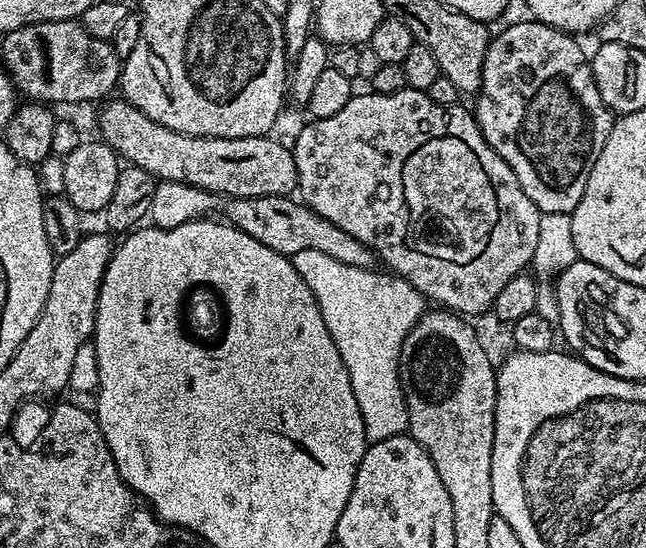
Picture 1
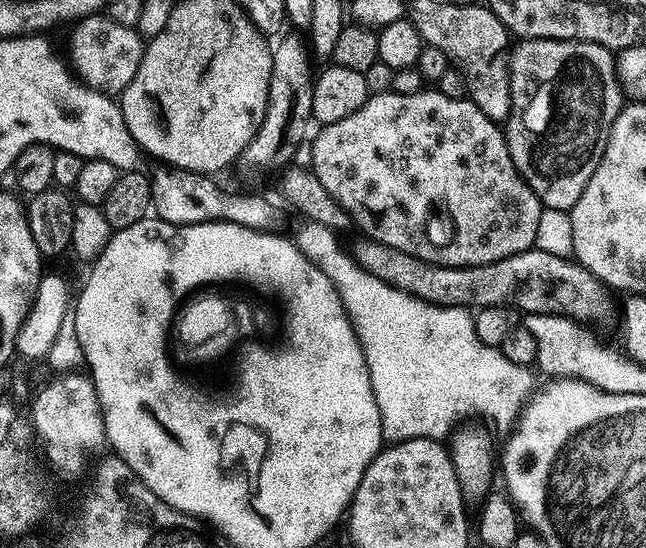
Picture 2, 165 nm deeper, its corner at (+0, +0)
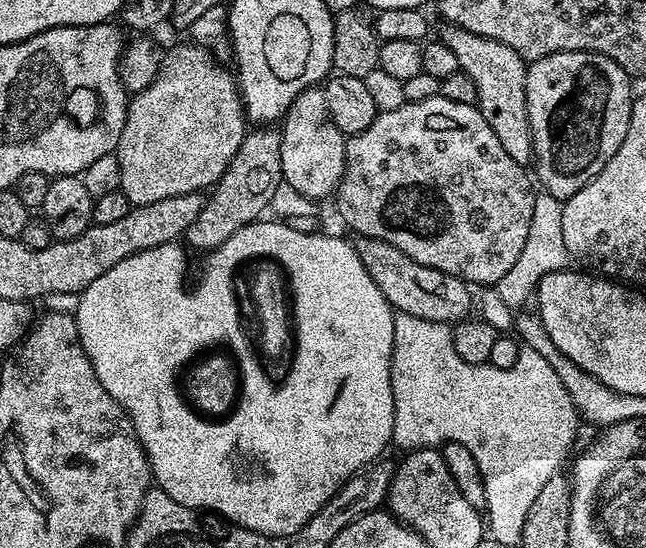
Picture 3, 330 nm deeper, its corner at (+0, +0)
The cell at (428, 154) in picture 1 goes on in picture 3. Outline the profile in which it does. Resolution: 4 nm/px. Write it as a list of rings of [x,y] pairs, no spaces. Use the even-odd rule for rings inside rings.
[[[436,95],[436,96],[434,96],[434,97],[430,97],[430,98],[426,98],[426,100],[425,100],[425,101],[414,101],[414,102],[412,102],[412,103],[407,103],[407,102],[406,102],[406,103],[404,103],[404,104],[403,104],[403,105],[402,105],[402,106],[398,106],[398,110],[386,110],[386,111],[385,111],[385,112],[377,112],[377,113],[376,113],[376,117],[375,117],[375,118],[374,118],[374,122],[370,122],[370,126],[366,126],[366,130],[362,130],[362,134],[358,134],[358,135],[357,135],[357,136],[349,136],[349,137],[347,137],[347,144],[346,144],[346,146],[345,146],[345,170],[344,170],[344,173],[343,173],[343,174],[342,174],[342,176],[341,176],[341,180],[340,180],[340,184],[339,184],[339,185],[337,185],[337,187],[336,187],[336,189],[335,189],[335,193],[334,193],[334,201],[335,201],[335,200],[336,200],[336,208],[337,208],[337,210],[338,210],[338,211],[340,211],[340,216],[341,216],[341,218],[342,218],[342,219],[344,219],[344,220],[345,220],[345,222],[346,222],[346,223],[348,223],[348,224],[349,224],[349,226],[350,226],[350,227],[352,227],[352,228],[353,228],[353,230],[354,230],[354,231],[353,231],[353,233],[355,233],[355,235],[356,235],[356,236],[368,236],[368,237],[369,237],[369,238],[378,238],[378,239],[379,239],[379,240],[385,240],[385,241],[386,241],[386,242],[390,242],[390,246],[398,246],[398,250],[402,250],[402,254],[410,254],[410,258],[414,258],[414,262],[422,262],[422,266],[430,266],[430,267],[431,267],[431,268],[433,268],[433,269],[434,269],[434,270],[442,270],[442,271],[443,271],[443,272],[445,272],[445,273],[446,273],[446,274],[450,274],[450,275],[451,275],[451,276],[457,276],[457,278],[458,278],[458,279],[460,279],[460,280],[463,280],[463,281],[464,281],[464,283],[465,283],[465,284],[467,284],[467,285],[469,285],[469,286],[475,286],[475,284],[488,284],[488,286],[495,286],[495,284],[496,284],[496,283],[497,283],[497,282],[499,282],[499,279],[500,279],[500,278],[502,278],[502,276],[503,276],[503,275],[506,275],[506,274],[507,274],[507,271],[508,271],[508,270],[510,270],[510,268],[511,268],[511,266],[512,266],[512,265],[513,265],[513,264],[514,264],[514,263],[516,263],[516,261],[517,261],[517,260],[518,260],[518,256],[519,256],[519,254],[521,254],[521,252],[522,252],[522,248],[523,248],[523,247],[524,247],[524,245],[525,245],[525,243],[526,243],[526,236],[527,236],[527,235],[528,235],[528,233],[529,233],[529,231],[530,231],[530,220],[531,220],[531,219],[532,219],[532,217],[533,217],[533,213],[534,213],[534,202],[535,202],[535,201],[536,201],[536,197],[537,197],[537,193],[536,193],[536,192],[535,192],[535,191],[533,191],[533,192],[532,192],[532,184],[533,184],[533,181],[532,181],[532,180],[531,180],[531,179],[530,179],[530,176],[529,176],[529,180],[530,180],[530,181],[528,181],[528,176],[527,176],[527,174],[526,174],[526,173],[524,173],[524,172],[527,172],[527,171],[526,171],[526,168],[525,168],[525,165],[522,165],[522,164],[519,164],[519,163],[518,163],[518,162],[514,162],[514,158],[510,158],[510,154],[506,154],[506,150],[505,150],[505,148],[503,148],[503,147],[502,147],[502,142],[498,142],[498,138],[497,138],[497,137],[496,137],[496,136],[495,136],[495,135],[494,135],[494,130],[490,130],[490,122],[486,122],[486,118],[482,118],[482,114],[481,114],[481,113],[480,113],[480,110],[479,110],[479,107],[477,107],[477,105],[476,105],[476,104],[463,104],[463,103],[462,103],[462,102],[450,102],[450,98],[446,98],[446,97],[445,97],[445,96],[442,96],[442,95]]]

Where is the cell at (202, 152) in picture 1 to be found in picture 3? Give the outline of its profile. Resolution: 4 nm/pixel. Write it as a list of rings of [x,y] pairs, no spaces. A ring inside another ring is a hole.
[[[356,236],[354,249],[356,257],[362,258],[361,265],[366,266],[368,277],[374,278],[374,286],[382,290],[384,301],[390,302],[397,313],[414,314],[414,318],[426,318],[430,322],[449,326],[471,313],[468,312],[472,308],[469,285],[457,276],[422,266],[422,262],[414,262],[410,254],[402,254],[398,246],[390,246],[390,242],[378,238]]]

